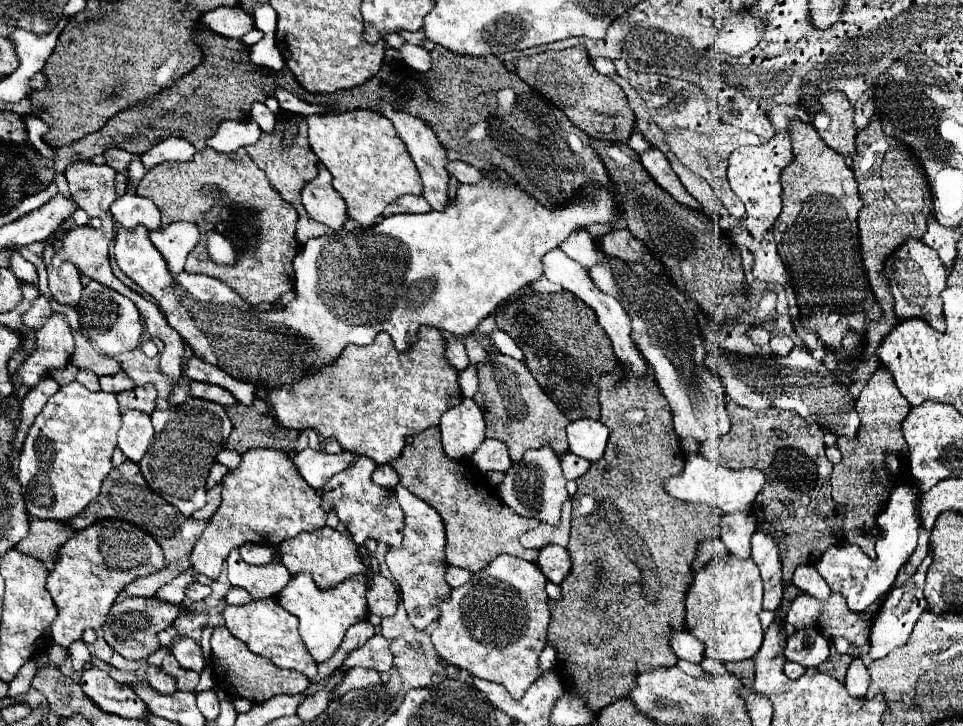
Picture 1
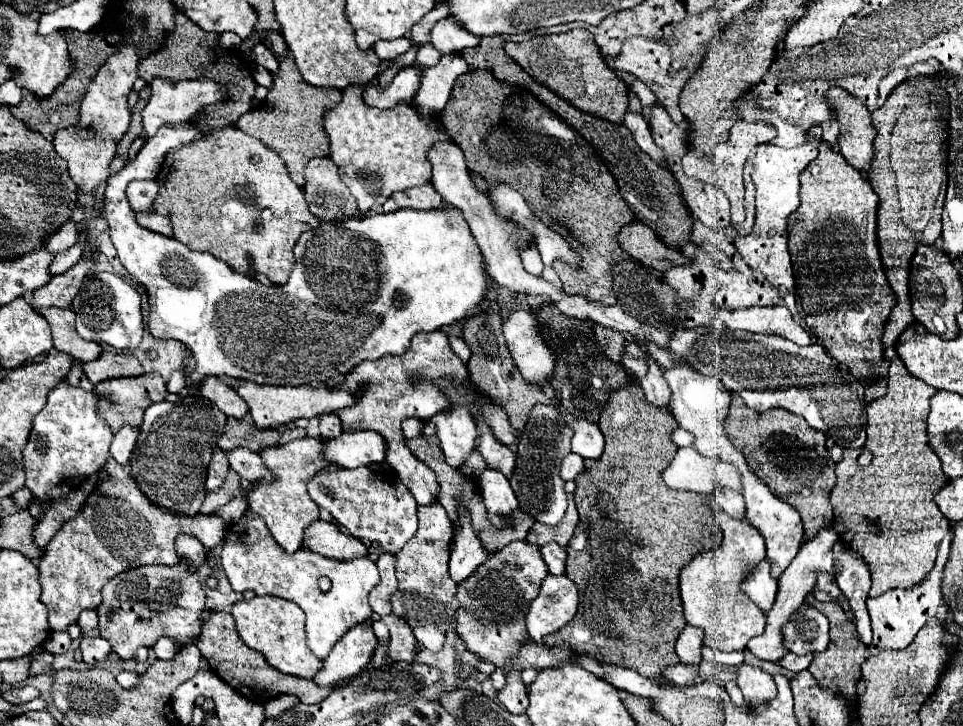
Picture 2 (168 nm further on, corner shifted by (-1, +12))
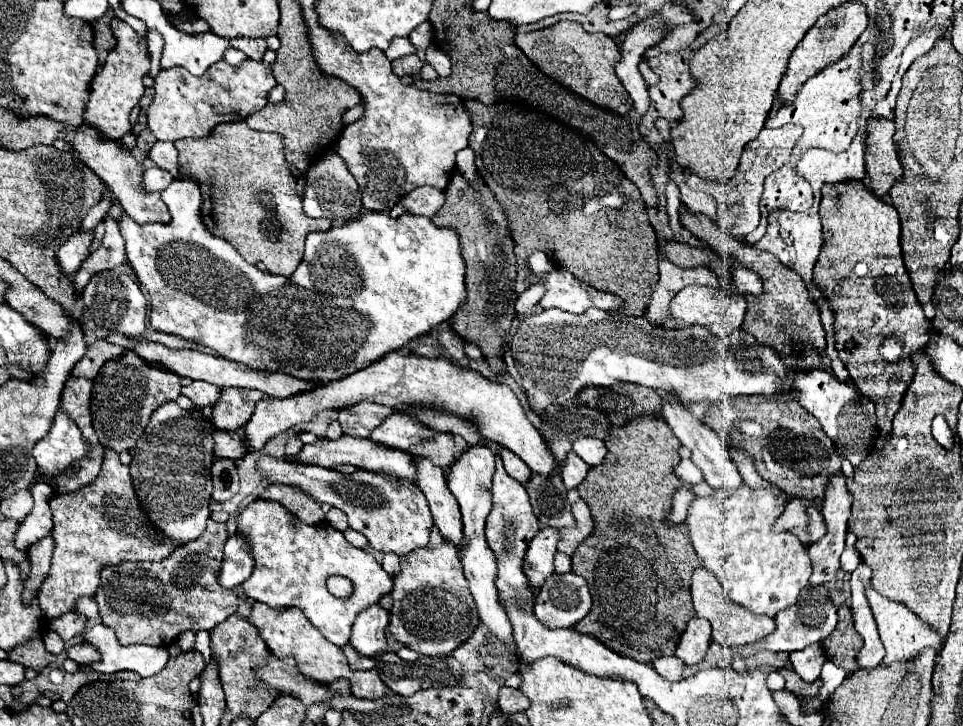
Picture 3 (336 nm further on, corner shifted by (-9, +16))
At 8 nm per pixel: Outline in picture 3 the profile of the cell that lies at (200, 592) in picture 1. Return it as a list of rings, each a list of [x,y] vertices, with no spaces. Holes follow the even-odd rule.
[[[231,536],[225,544],[225,556],[219,570],[219,584],[223,588],[235,588],[243,580],[249,578],[253,568],[251,554],[247,552],[247,544],[241,536]]]

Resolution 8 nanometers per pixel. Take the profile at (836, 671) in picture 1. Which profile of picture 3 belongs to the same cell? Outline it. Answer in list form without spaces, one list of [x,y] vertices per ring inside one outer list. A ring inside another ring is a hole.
[[[839,606],[839,624],[835,632],[827,640],[823,640],[823,650],[827,660],[833,664],[845,668],[847,672],[855,672],[857,666],[857,654],[863,644],[863,638],[859,632],[855,632],[853,626],[853,612],[849,606]]]

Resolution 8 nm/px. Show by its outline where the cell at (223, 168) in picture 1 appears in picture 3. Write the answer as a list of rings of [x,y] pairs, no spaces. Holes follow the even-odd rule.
[[[225,122],[217,124],[205,138],[183,138],[175,142],[179,150],[179,172],[187,174],[189,180],[197,184],[203,196],[201,218],[207,230],[229,244],[251,264],[263,262],[267,272],[281,274],[289,278],[301,262],[305,236],[315,230],[329,230],[331,220],[309,218],[303,212],[303,192],[305,176],[285,160],[283,136],[251,130],[245,122]]]

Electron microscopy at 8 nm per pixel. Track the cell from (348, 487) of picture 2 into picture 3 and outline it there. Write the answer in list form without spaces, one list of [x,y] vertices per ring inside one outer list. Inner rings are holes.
[[[263,456],[257,462],[257,470],[263,480],[271,484],[297,486],[303,492],[311,494],[317,502],[327,502],[339,510],[343,510],[349,518],[349,526],[363,536],[367,536],[369,544],[381,552],[395,552],[399,556],[409,554],[413,548],[425,546],[429,542],[429,530],[433,526],[433,518],[427,506],[423,492],[409,480],[395,478],[389,474],[377,474],[369,470],[357,470],[355,474],[343,474],[337,470],[327,470],[321,466],[303,466],[287,460],[277,460],[271,456]]]

